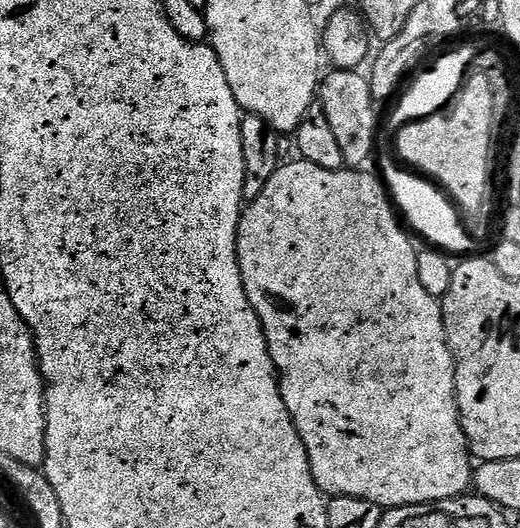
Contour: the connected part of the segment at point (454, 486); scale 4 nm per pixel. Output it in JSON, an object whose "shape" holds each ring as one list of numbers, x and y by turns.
{"shape":[[300,158,294,160,294,164,282,163,278,166,267,186,263,186,259,198,248,201,242,211,237,231,237,261,245,293,255,314,261,319,269,353,277,368,283,402,295,422,295,430,299,430,299,438,303,438,303,446,311,462,311,474,326,497,363,498,367,502,375,502,383,510,456,500,470,491,475,464,457,409,457,363,453,361,453,352,449,349,441,301,427,294,427,290,423,290,423,282,419,282,418,249,413,248,409,241,410,233,399,219,386,185,378,177,377,181,371,173,365,172,369,170,336,172,323,170,323,166,315,166]]}

